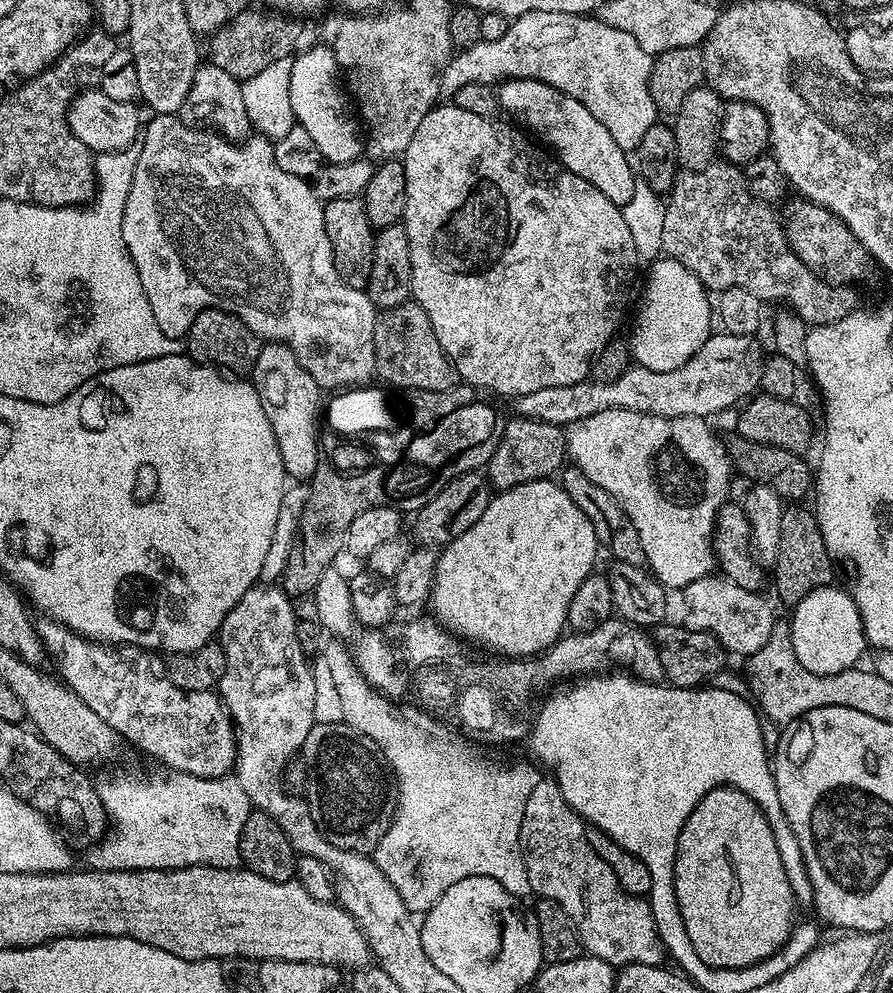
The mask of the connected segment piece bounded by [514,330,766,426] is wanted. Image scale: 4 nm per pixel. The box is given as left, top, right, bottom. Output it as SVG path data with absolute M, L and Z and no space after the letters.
M720 330L709 336L708 341L687 362L678 366L678 370L659 372L649 368L630 366L621 376L610 382L598 382L589 378L574 386L546 386L546 390L534 390L534 394L522 394L515 397L515 415L561 426L573 424L582 418L590 418L590 414L602 414L602 410L634 410L651 416L712 418L715 412L724 412L731 404L739 405L741 402L747 401L760 388L766 352L760 349L758 341L756 336L739 336Z

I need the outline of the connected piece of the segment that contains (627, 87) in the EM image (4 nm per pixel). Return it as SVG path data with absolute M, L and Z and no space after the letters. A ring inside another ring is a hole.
M531 12L515 17L502 38L480 39L474 46L457 51L444 67L440 90L452 98L462 86L536 79L577 99L606 126L619 146L634 150L646 130L658 123L658 109L650 96L653 59L626 30L618 30L595 15Z

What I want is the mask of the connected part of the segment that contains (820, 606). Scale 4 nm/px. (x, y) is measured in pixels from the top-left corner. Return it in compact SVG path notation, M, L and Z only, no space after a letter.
M831 584L812 590L793 607L792 620L788 622L791 644L799 664L819 676L833 676L855 667L868 648L856 601L847 589L836 587Z

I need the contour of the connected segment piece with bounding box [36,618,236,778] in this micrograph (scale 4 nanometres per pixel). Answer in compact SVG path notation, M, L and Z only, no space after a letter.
M41 619L36 633L45 653L56 663L55 671L68 688L120 735L121 741L133 744L140 752L153 756L157 765L174 772L185 772L198 778L218 778L229 775L236 767L236 730L232 719L215 691L187 692L170 682L166 660L163 655L135 646L116 647L100 644L79 636L56 620Z

